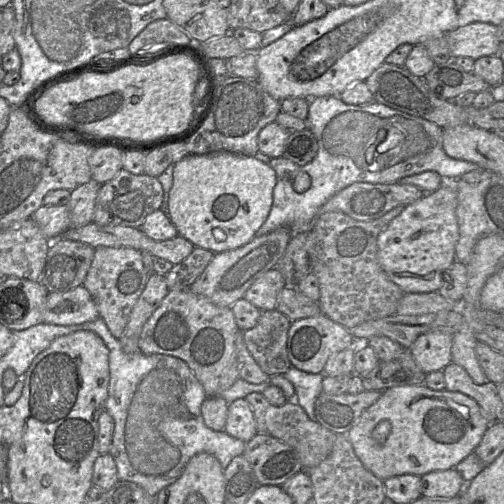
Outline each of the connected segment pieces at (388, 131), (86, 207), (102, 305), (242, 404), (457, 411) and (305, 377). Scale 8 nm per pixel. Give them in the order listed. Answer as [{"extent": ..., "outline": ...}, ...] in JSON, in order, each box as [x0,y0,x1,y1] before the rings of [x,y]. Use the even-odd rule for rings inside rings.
[{"extent":[255,96,482,236],"outline":[[[337,96],[310,99],[307,117],[309,128],[318,143],[316,157],[308,164],[298,165],[285,157],[272,158],[269,165],[275,171],[277,182],[273,189],[273,202],[269,215],[255,236],[286,227],[293,234],[311,230],[319,216],[322,205],[333,195],[356,182],[373,184],[394,184],[401,178],[425,171],[435,171],[443,178],[443,185],[455,182],[459,177],[473,170],[482,169],[476,163],[449,157],[443,150],[443,128],[433,122],[387,107],[377,101],[365,105],[344,103]],[[299,172],[306,172],[311,178],[308,190],[298,193],[293,188],[293,180]]]},{"extent":[68,180,100,228],"outline":[[[95,180],[81,184],[71,191],[68,201],[70,227],[78,228],[93,221],[100,184]]]},{"extent":[83,247,148,338],"outline":[[[131,247],[95,248],[94,257],[83,286],[89,291],[111,334],[120,338],[126,328],[130,313],[147,283],[148,273],[141,252]]]},{"extent":[224,398,258,442],"outline":[[[239,398],[229,403],[224,431],[244,442],[258,433],[252,407],[246,399]]]},{"extent":[346,384,490,481],"outline":[[[424,384],[404,385],[382,391],[379,399],[363,411],[358,422],[346,436],[364,467],[384,481],[393,476],[412,474],[421,477],[429,472],[455,468],[474,452],[490,424],[478,403],[466,394],[446,389],[435,391]],[[381,421],[389,421],[391,424],[391,432],[382,445],[372,438],[373,430]]]},{"extent":[284,366,324,419],"outline":[[[291,366],[284,375],[295,388],[294,401],[305,410],[311,419],[315,419],[315,401],[322,392],[324,374],[308,373]]]}]

